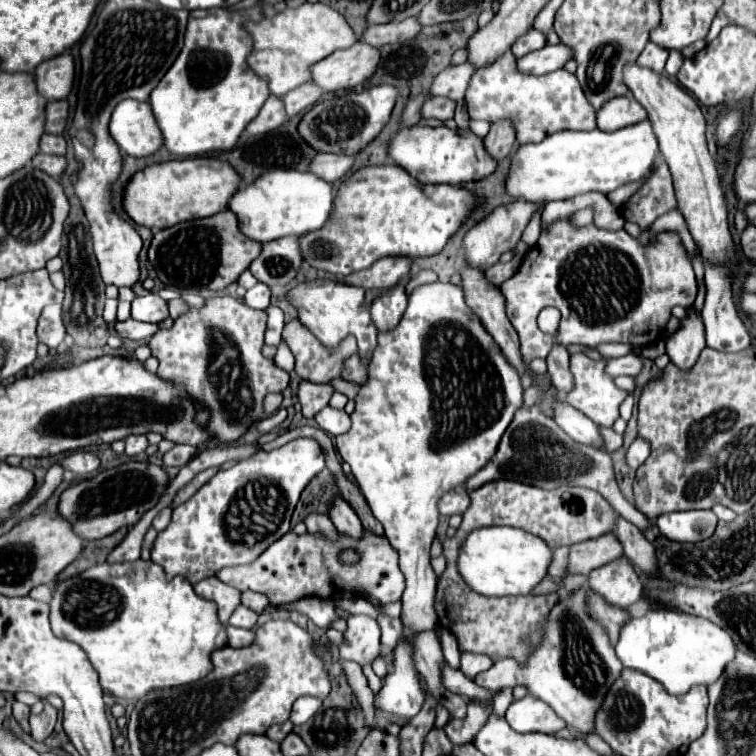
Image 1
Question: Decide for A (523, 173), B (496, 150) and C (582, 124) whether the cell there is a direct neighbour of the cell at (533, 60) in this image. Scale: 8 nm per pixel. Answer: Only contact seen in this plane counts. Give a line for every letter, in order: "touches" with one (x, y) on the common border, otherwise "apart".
A: apart
B: apart
C: touches (535, 74)

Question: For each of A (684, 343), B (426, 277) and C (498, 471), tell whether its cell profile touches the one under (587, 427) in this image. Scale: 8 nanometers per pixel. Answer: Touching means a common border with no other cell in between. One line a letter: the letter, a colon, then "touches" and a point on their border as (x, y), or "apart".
A: apart
B: apart
C: touches (572, 437)

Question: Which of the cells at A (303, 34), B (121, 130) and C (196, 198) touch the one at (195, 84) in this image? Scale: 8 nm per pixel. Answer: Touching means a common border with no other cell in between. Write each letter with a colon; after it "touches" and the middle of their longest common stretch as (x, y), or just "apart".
A: touches (252, 49)
B: touches (157, 122)
C: touches (193, 156)

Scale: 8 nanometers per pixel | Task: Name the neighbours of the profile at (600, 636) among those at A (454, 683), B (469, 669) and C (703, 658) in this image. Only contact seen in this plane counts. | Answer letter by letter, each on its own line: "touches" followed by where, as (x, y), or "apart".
A: touches (484, 686)
B: touches (483, 670)
C: touches (618, 657)

